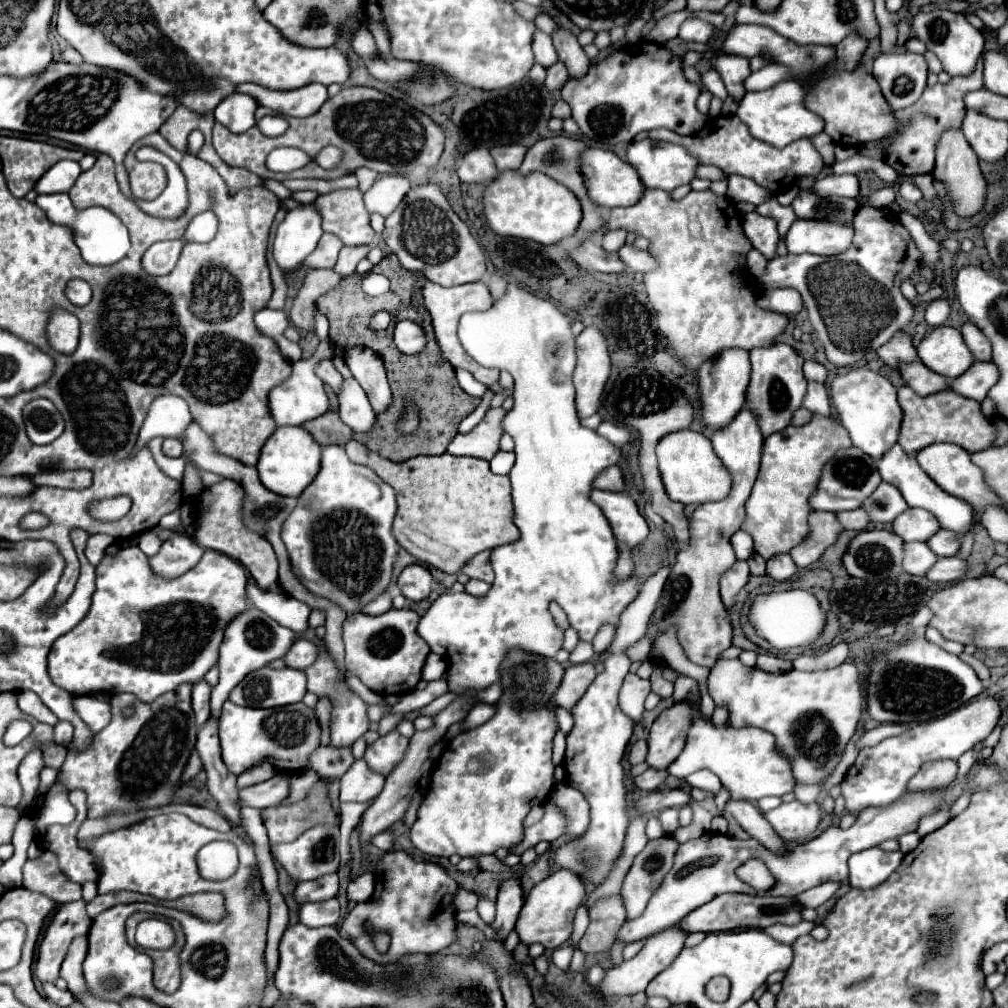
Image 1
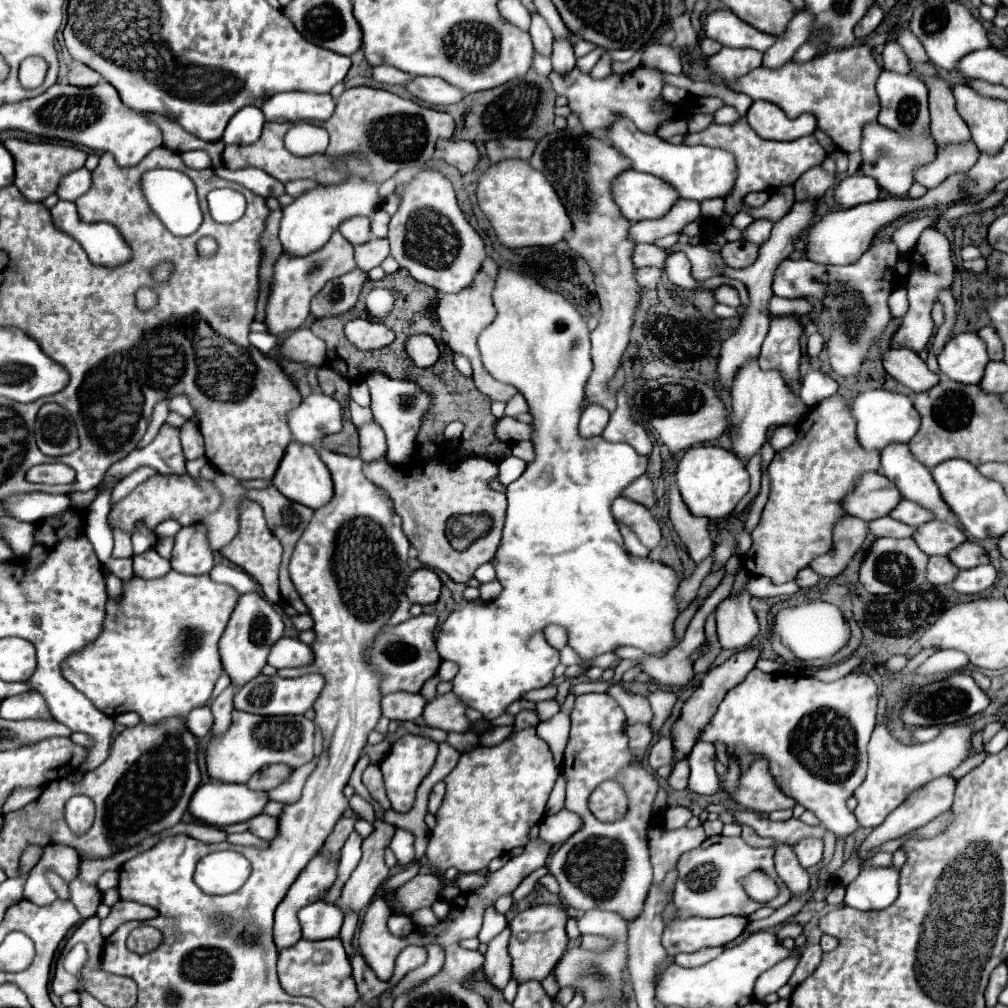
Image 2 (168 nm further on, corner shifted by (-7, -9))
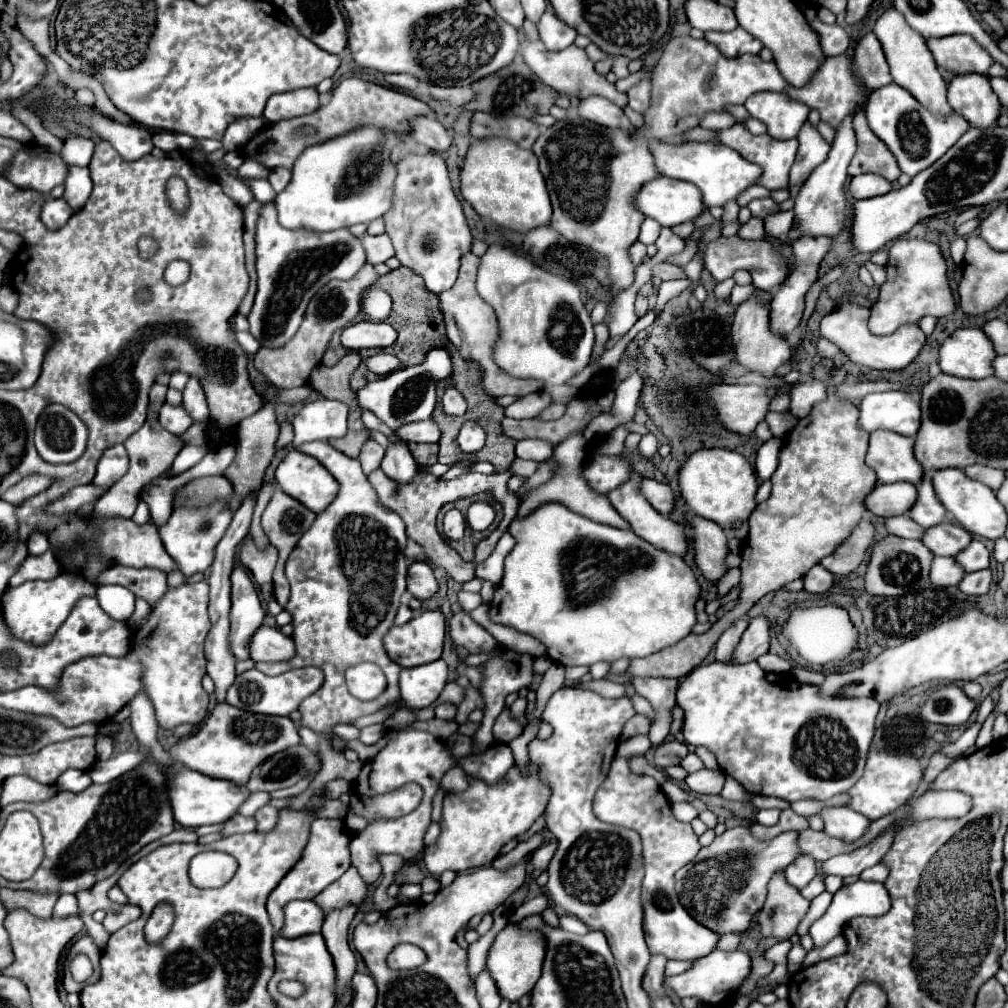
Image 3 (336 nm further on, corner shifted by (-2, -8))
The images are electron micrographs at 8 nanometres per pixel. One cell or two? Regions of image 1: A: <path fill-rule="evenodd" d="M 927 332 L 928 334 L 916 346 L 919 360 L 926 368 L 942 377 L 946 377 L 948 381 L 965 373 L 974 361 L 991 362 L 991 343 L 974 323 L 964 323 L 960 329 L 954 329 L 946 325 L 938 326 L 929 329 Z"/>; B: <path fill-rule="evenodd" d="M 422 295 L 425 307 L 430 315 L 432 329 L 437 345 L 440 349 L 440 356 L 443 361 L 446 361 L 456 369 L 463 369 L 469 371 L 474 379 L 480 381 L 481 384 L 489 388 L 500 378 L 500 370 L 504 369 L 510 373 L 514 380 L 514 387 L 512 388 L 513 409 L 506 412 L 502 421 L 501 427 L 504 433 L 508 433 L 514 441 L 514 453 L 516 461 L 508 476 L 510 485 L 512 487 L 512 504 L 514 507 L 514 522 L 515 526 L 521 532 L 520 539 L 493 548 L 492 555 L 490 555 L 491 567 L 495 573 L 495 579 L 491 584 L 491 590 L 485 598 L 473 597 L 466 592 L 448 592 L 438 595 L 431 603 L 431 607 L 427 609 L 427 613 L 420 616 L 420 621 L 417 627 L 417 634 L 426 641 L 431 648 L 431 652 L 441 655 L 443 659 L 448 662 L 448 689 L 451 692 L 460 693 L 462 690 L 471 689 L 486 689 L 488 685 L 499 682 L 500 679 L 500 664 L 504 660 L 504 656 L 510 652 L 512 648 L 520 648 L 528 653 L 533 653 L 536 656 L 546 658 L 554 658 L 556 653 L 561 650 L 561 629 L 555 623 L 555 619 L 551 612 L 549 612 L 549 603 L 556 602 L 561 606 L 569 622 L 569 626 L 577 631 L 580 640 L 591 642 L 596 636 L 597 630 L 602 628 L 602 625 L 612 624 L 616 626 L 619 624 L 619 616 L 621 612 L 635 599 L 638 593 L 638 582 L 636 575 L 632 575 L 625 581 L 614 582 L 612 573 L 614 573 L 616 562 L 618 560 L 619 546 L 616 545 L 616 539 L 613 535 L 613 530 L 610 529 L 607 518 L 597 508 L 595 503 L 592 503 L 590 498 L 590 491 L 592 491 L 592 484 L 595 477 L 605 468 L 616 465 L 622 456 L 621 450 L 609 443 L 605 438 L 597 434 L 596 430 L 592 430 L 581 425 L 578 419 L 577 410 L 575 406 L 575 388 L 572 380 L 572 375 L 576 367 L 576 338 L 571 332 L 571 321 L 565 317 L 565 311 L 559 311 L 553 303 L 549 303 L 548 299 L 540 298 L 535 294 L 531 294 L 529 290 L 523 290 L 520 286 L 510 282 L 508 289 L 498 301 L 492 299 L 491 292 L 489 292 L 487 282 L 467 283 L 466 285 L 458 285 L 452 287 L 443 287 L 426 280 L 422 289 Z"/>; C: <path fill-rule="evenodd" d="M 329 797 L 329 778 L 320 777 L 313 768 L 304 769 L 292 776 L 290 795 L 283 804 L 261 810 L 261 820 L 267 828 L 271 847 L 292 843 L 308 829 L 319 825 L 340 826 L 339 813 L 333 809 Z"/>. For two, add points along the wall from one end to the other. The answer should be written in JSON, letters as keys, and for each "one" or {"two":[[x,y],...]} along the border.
{"A":{"two":[[960,329],[962,341],[972,354],[974,360]]},"B":{"two":[[494,301],[485,310],[465,312],[457,322],[457,338],[479,364],[500,369]]},"C":{"two":[[320,778],[308,789],[303,798],[289,804],[282,804]]}}

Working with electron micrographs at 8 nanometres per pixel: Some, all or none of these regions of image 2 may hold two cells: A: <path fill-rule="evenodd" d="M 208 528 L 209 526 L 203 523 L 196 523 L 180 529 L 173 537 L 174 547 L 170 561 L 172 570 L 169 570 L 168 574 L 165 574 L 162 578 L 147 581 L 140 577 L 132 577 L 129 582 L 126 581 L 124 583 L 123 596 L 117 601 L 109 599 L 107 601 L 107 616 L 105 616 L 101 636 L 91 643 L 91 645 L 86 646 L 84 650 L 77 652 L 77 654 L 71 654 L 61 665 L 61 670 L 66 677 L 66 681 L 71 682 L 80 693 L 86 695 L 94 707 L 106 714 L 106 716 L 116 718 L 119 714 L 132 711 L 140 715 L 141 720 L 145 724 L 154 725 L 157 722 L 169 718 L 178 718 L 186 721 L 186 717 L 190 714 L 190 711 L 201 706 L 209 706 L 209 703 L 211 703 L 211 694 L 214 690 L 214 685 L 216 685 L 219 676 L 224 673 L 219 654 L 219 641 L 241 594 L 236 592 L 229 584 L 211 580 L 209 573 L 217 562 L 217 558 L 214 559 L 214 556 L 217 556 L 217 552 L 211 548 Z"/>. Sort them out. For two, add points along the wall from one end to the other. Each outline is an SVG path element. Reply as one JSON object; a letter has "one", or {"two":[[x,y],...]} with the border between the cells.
{"A":{"two":[[172,570],[185,574],[208,575]]}}

